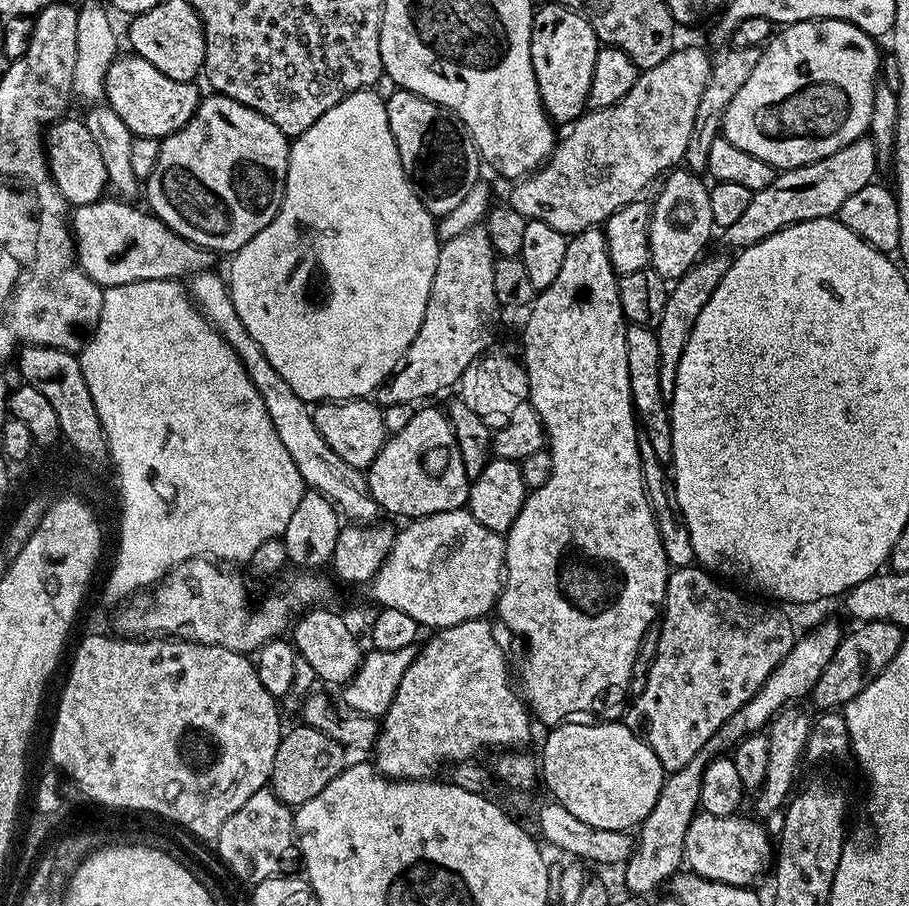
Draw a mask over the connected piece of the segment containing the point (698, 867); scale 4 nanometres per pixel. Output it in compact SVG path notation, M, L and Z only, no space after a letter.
M703 810L688 823L684 839L684 864L687 871L704 880L722 882L746 888L774 864L774 840L756 820L747 820L744 814L715 816Z

